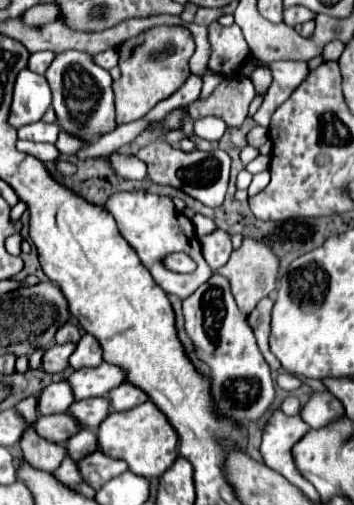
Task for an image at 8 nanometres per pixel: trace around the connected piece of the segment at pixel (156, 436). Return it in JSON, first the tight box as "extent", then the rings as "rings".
{"extent":[98,400,178,478],"rings":[[[150,400],[130,410],[110,412],[98,428],[98,446],[104,454],[126,460],[134,474],[146,478],[160,478],[178,458],[178,434]]]}

